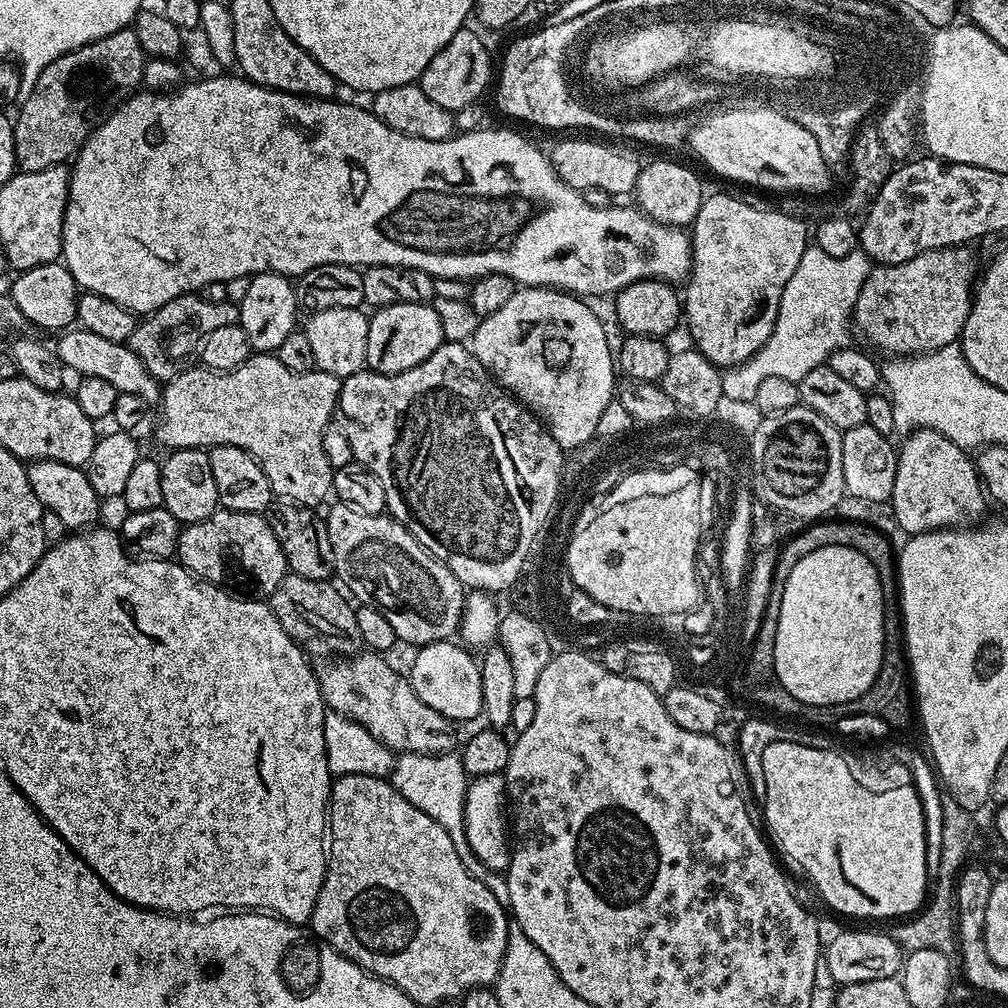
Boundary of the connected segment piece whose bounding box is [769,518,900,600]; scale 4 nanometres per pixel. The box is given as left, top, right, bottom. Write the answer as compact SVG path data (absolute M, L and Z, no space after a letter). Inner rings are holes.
M824 518L819 522L812 522L807 525L805 532L800 532L797 536L792 536L784 544L784 549L777 551L776 565L773 570L773 578L770 582L769 590L780 588L780 584L774 583L777 580L786 582L786 578L790 578L790 570L794 570L794 566L798 562L802 562L802 558L806 558L804 552L808 553L808 548L812 548L812 544L823 544L826 546L850 546L854 550L858 550L862 554L866 554L866 558L870 558L870 562L874 566L874 570L878 570L878 578L882 582L882 588L888 588L888 600L900 598L900 586L898 583L898 556L894 551L889 537L883 536L876 528L872 528L869 524L859 524L858 522L850 522L839 518Z

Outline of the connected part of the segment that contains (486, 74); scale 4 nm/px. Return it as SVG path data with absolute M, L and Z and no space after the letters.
M468 26L460 28L458 34L454 34L454 38L450 38L450 42L446 42L446 46L442 46L438 54L434 54L430 66L426 66L418 81L426 98L438 102L438 106L453 114L468 103L479 101L487 88L489 91L490 81L494 76L494 60L492 64L487 46L480 41L479 34L470 29Z

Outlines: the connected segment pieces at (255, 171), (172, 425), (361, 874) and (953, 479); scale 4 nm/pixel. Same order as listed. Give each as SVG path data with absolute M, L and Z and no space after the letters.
M235 75L196 78L193 84L185 82L175 90L162 92L137 90L115 105L88 135L88 141L80 147L70 164L68 205L62 222L62 263L83 291L102 294L110 298L110 302L118 302L118 306L127 312L151 314L180 295L199 293L206 282L243 281L260 272L277 272L280 276L299 278L303 272L327 264L402 266L422 270L440 282L471 282L482 276L502 274L517 286L555 288L581 298L611 297L639 280L684 282L692 271L692 242L684 228L651 220L636 206L590 206L577 189L562 182L552 169L552 161L545 149L543 152L535 148L526 137L516 132L484 126L475 132L453 134L449 140L414 138L386 126L367 107L339 104L336 98L313 100L311 96L295 96L263 88L253 80L245 80L243 75Z
M253 354L233 372L211 372L203 366L188 366L163 385L158 401L160 421L156 436L168 450L202 448L211 450L220 444L246 450L262 466L277 497L285 501L313 506L328 500L332 492L333 468L322 451L322 430L333 423L336 400L340 397L341 377L319 370L291 372L274 354Z
M346 774L345 776L335 777L332 781L332 795L328 801L328 827L330 833L330 843L327 845L326 851L328 857L328 875L324 877L324 885L318 894L318 902L312 911L312 919L310 928L313 928L315 939L324 941L334 950L338 950L347 960L352 960L359 966L365 968L372 975L380 977L382 980L389 980L390 983L405 992L409 998L418 1006L424 1004L436 1004L443 1006L448 1000L460 1000L468 993L471 988L486 988L495 985L497 978L502 970L502 962L506 954L506 942L508 941L508 930L510 927L510 916L506 911L505 905L498 898L494 898L494 894L490 890L486 890L486 886L482 886L482 882L478 882L478 878L474 878L470 874L470 870L466 870L466 866L462 866L462 858L458 858L458 850L454 850L454 842L450 838L450 834L446 834L446 830L442 830L442 826L438 826L438 822L434 822L434 818L430 818L430 814L422 814L422 810L418 810L418 806L410 806L410 802L406 802L406 798L402 798L402 794L398 794L398 790L394 790L394 786L385 777L371 776L370 774Z
M933 428L915 429L903 440L904 445L898 448L890 501L900 532L915 534L934 528L975 525L984 512L986 492L973 457Z

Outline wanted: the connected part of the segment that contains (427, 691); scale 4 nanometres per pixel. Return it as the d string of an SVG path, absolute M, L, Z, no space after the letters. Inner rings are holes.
M439 640L438 642L421 645L418 649L416 661L410 674L411 688L422 702L426 703L432 710L437 710L448 720L455 723L472 720L481 715L484 708L482 702L482 678L479 661L472 658L472 655L463 645L452 640Z

